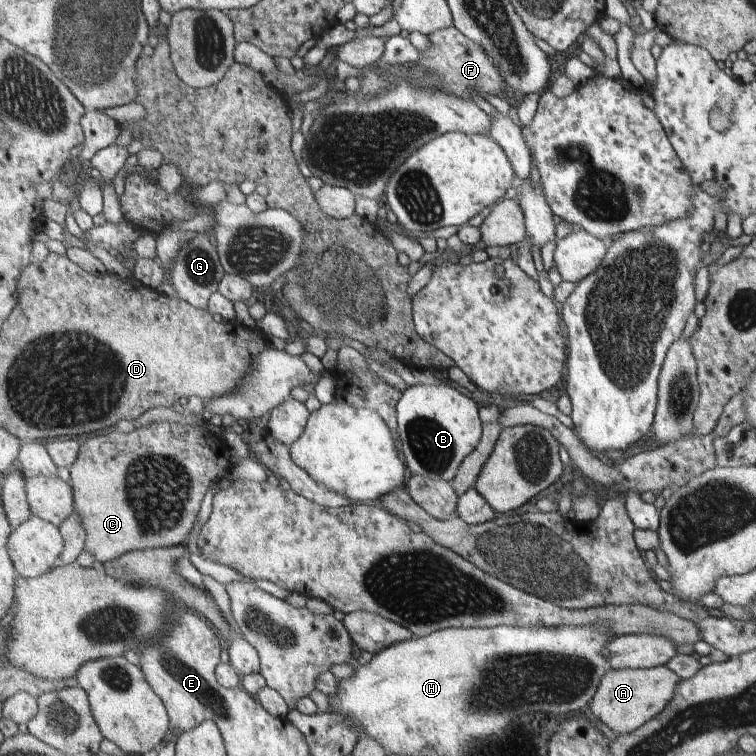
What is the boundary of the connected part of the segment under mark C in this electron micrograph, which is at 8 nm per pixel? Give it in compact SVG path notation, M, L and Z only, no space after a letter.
M198 421L190 424L156 422L136 428L132 433L124 433L117 428L107 435L87 439L69 472L75 506L87 531L86 550L95 556L95 565L100 566L137 549L184 544L197 522L201 500L209 492L211 484L230 474L233 468L231 457L222 435L209 432Z

